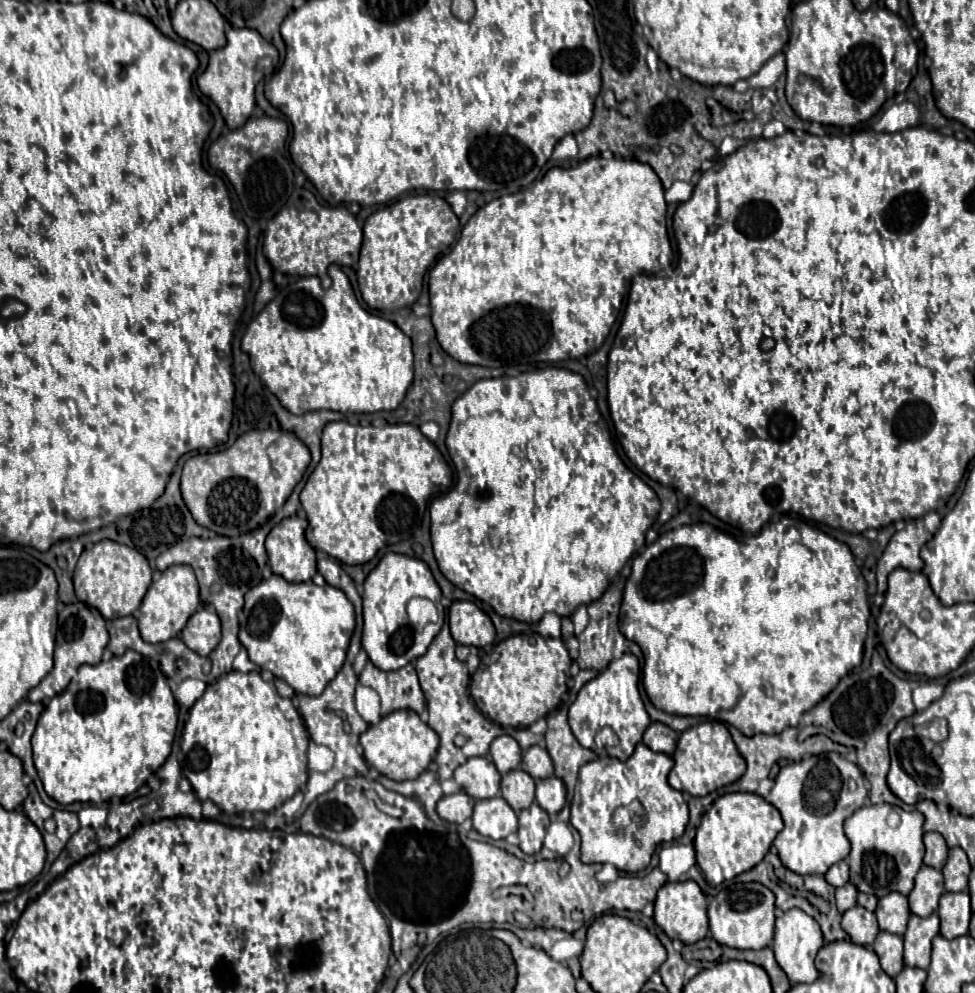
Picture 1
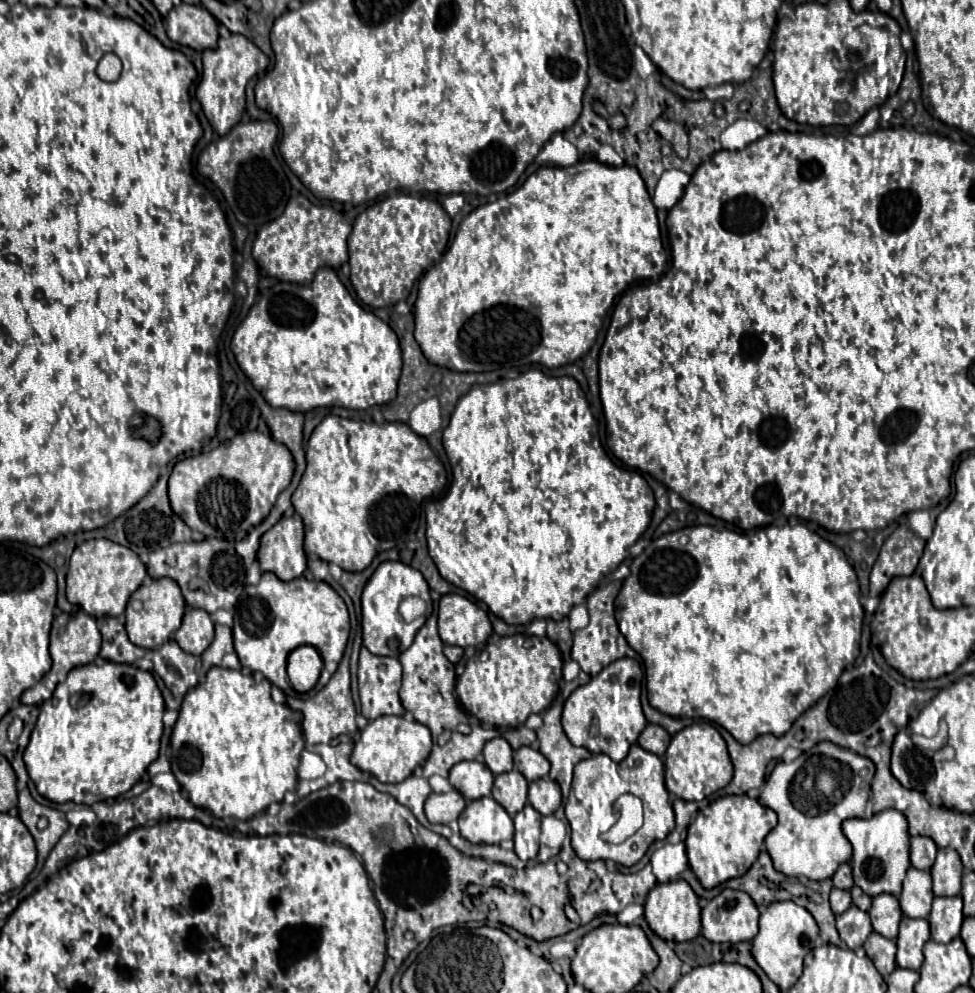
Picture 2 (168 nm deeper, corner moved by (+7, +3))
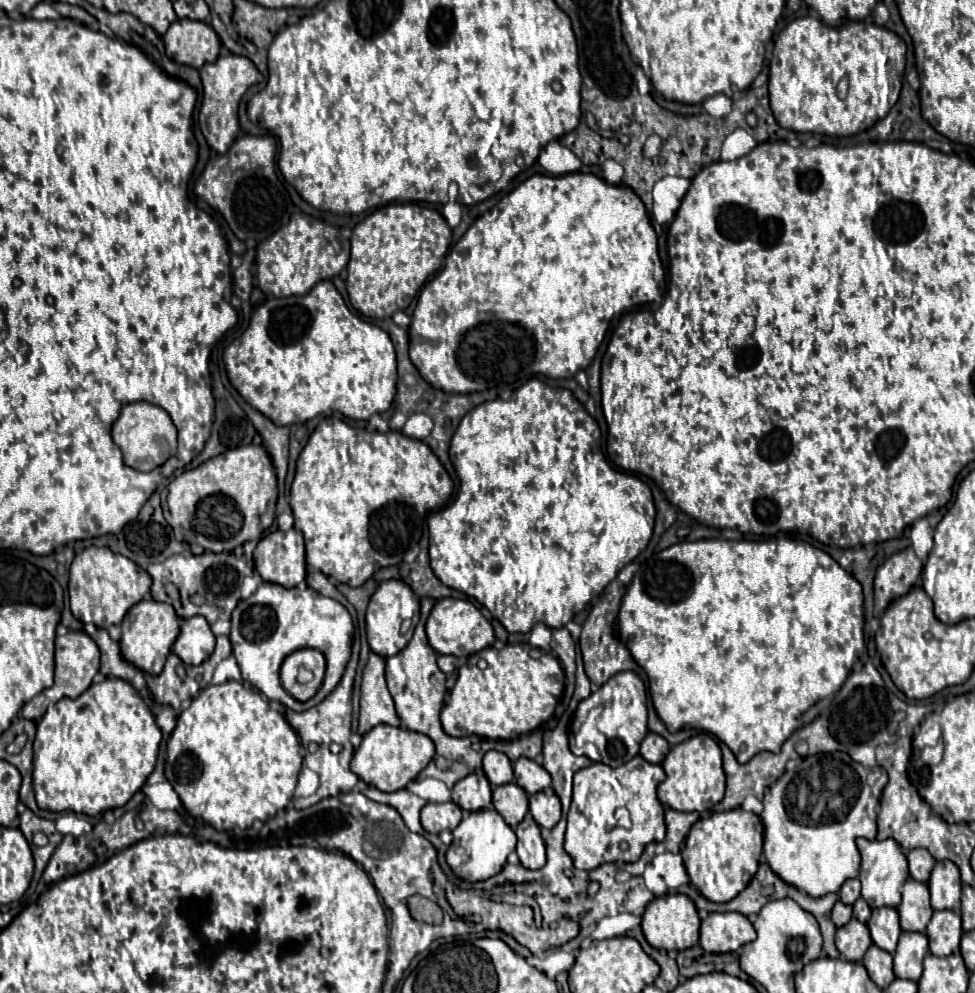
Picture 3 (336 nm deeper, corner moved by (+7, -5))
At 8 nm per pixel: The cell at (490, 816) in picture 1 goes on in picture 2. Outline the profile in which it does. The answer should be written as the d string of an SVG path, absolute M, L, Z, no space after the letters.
M493 797L469 801L459 819L461 835L471 843L501 843L513 837L513 819Z

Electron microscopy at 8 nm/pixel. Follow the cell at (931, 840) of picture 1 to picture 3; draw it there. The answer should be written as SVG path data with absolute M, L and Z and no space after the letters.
M911 849L907 853L907 861L909 861L909 875L915 881L927 883L929 875L935 867L935 859L931 857L931 853L927 849Z

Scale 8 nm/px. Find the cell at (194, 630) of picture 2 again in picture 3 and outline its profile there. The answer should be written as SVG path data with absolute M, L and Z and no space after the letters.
M205 617L181 621L181 633L173 645L173 653L187 665L201 665L215 649L215 635Z

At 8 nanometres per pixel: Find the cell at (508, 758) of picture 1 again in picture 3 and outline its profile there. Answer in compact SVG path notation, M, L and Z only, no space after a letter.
M487 751L483 755L483 771L493 785L505 785L515 781L509 757L499 751Z

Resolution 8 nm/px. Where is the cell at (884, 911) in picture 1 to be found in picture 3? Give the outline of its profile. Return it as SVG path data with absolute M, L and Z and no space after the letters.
M881 907L871 911L871 919L867 921L867 927L871 931L871 939L877 947L885 949L887 953L893 953L897 947L897 939L901 935L899 917L893 907Z

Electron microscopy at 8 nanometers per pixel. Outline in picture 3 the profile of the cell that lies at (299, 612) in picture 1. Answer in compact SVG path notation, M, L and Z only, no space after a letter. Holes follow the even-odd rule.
M261 583L249 599L239 601L239 605L235 607L231 617L229 639L243 681L257 687L271 701L277 701L293 711L307 711L313 705L321 703L341 681L347 661L351 657L351 635L353 635L351 615L339 601L325 597L307 585L285 589L275 583ZM301 647L319 647L319 651L327 659L325 681L319 687L317 695L305 703L291 697L283 689L279 679L283 659Z

